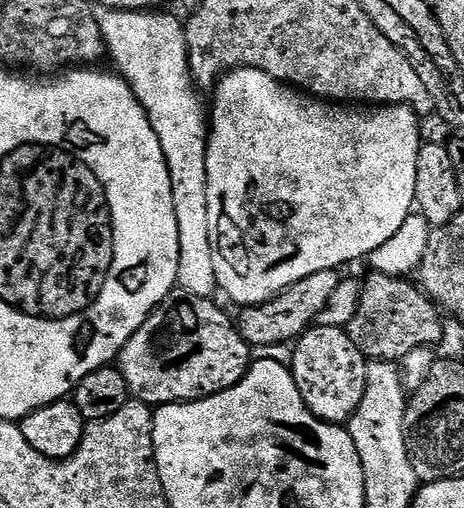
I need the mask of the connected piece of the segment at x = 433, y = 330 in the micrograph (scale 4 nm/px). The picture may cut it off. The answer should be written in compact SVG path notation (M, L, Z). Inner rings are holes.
M372 272L368 279L357 293L357 308L354 317L349 324L349 336L351 342L355 344L355 349L359 356L368 362L379 361L375 363L398 363L402 357L411 351L417 351L424 347L435 347L445 330L444 324L441 324L439 316L440 310L436 308L430 297L419 293L410 285L410 280L400 279L398 277L386 277L380 273Z

